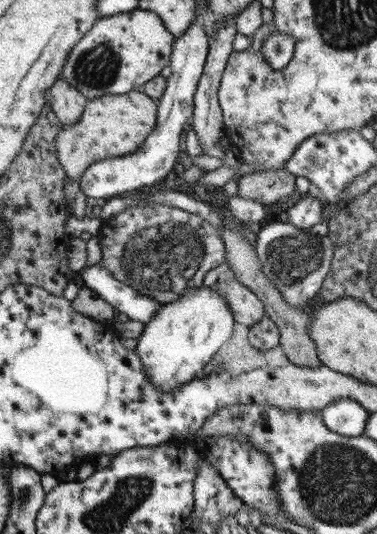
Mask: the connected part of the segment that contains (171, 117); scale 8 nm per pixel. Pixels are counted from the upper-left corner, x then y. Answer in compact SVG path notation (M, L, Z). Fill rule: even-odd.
M195 17L190 21L188 29L182 31L180 37L174 39L172 43L171 55L170 55L170 76L165 79L165 88L163 94L156 100L156 125L152 128L152 131L146 136L146 139L142 142L142 145L136 149L134 153L116 156L113 158L103 159L90 164L80 175L80 179L77 180L79 188L84 193L86 198L98 199L111 198L124 191L132 191L132 189L145 190L147 186L157 186L161 184L163 178L171 171L176 163L176 158L179 155L180 149L180 135L182 133L182 127L184 123L190 121L190 117L193 112L193 95L198 83L198 78L203 71L205 65L205 58L207 55L207 49L209 46L209 37L204 34L200 25L195 23Z

